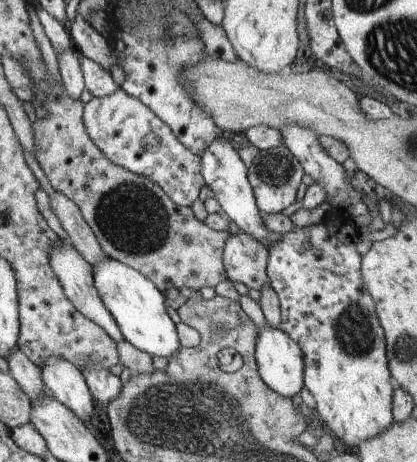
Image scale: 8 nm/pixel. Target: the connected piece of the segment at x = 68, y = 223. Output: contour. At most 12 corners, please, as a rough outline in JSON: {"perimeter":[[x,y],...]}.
{"perimeter":[[58,192],[52,211],[88,264],[104,254],[80,208]]}

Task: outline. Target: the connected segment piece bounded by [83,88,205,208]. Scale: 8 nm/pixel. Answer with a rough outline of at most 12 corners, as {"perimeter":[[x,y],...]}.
{"perimeter":[[121,88],[84,103],[110,162],[188,208],[201,156]]}

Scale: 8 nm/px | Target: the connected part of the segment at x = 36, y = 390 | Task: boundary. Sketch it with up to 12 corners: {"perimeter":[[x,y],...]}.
{"perimeter":[[16,348],[7,358],[9,373],[34,402],[46,388],[38,367]]}

